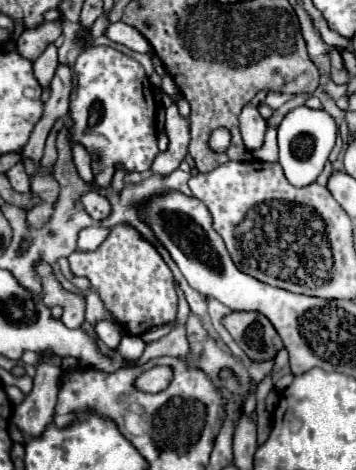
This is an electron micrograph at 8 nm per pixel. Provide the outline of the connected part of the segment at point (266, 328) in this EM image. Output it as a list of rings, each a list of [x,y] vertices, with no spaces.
[[[232,311],[222,317],[222,325],[252,361],[272,359],[282,347],[274,325],[256,311]]]

